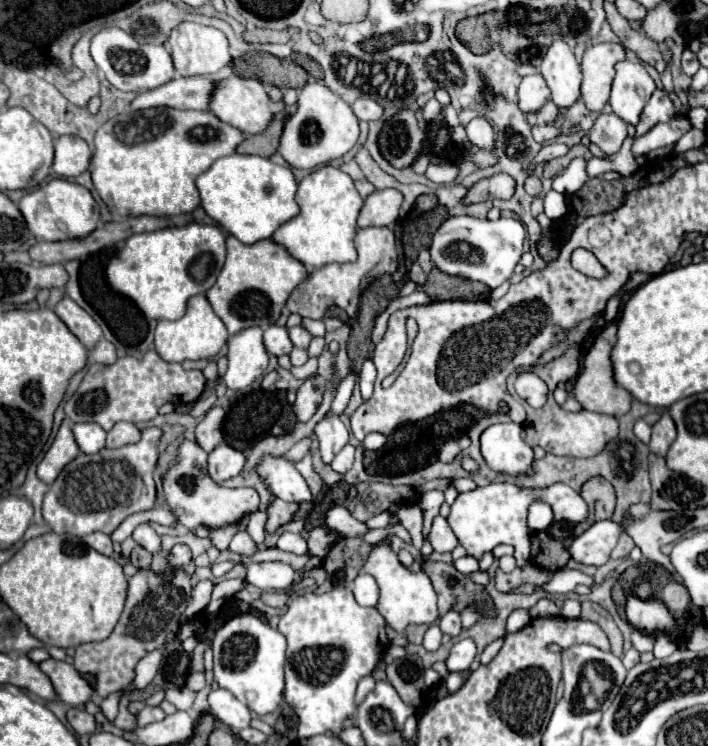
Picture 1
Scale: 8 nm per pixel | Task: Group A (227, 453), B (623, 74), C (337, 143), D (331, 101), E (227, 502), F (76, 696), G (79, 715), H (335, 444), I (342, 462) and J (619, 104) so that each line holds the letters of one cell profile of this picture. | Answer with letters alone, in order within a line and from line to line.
A
B J
C D
E
F
G
H
I

